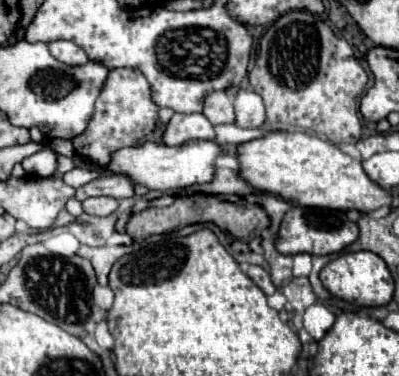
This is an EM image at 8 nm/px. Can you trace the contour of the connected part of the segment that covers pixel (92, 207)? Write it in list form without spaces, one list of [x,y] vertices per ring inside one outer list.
[[[87,198],[83,200],[83,212],[91,214],[91,216],[109,216],[117,210],[119,202],[115,198]]]

